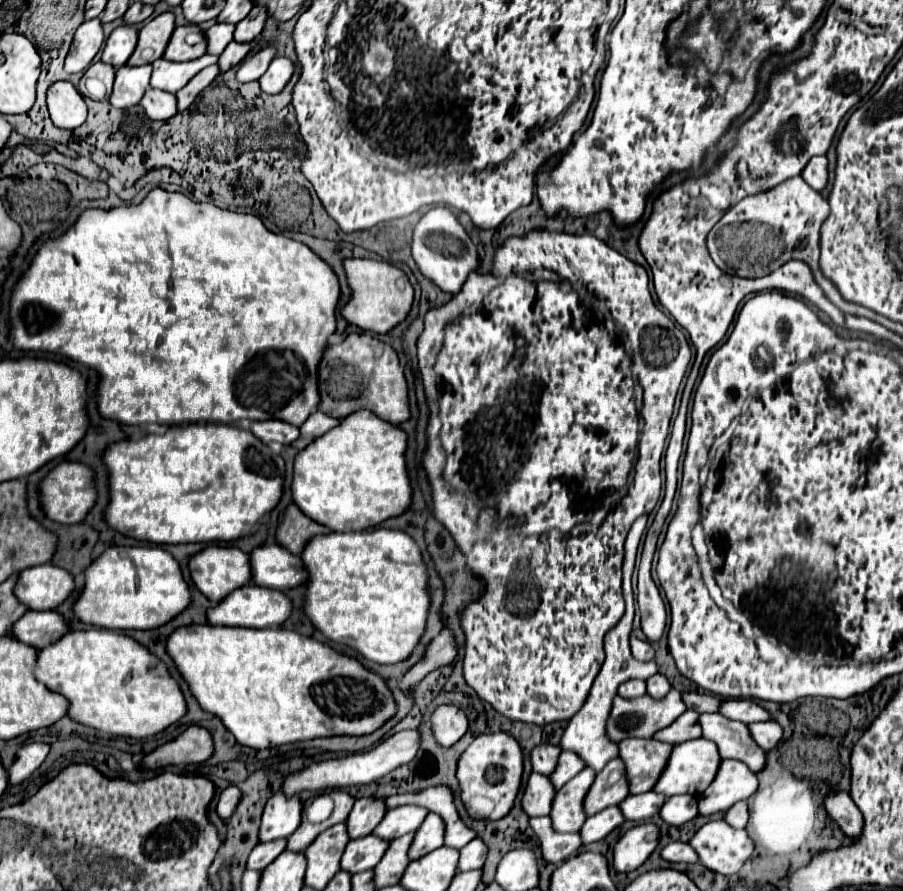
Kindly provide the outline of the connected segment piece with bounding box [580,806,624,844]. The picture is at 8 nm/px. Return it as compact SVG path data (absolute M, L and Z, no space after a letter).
M610 806L590 818L586 818L584 826L582 826L582 832L580 832L580 838L584 844L590 844L590 842L598 842L602 840L606 834L610 834L616 826L620 826L624 822L618 806Z

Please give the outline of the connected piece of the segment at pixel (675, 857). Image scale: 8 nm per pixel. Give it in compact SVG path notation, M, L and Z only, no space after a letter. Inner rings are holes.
M670 842L668 846L662 848L662 858L668 862L686 862L686 864L694 864L698 860L698 856L694 854L694 850L684 844L684 842Z

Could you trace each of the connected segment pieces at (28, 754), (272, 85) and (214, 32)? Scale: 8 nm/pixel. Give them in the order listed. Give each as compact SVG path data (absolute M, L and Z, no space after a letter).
M32 742L32 744L22 746L16 752L16 760L8 768L8 782L12 786L24 782L44 762L44 758L48 756L48 750L50 750L50 746L42 744L42 742Z
M278 56L278 58L274 58L274 62L270 62L266 74L262 74L262 78L258 80L260 88L266 94L278 94L290 80L292 72L294 72L294 64L288 58Z
M214 24L204 34L206 34L206 54L218 56L226 48L226 44L230 44L234 26L232 24Z

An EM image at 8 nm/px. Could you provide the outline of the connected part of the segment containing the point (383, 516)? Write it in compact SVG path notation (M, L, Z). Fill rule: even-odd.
M356 410L294 458L292 500L314 522L334 532L356 532L402 514L410 504L404 464L406 434L368 410Z

